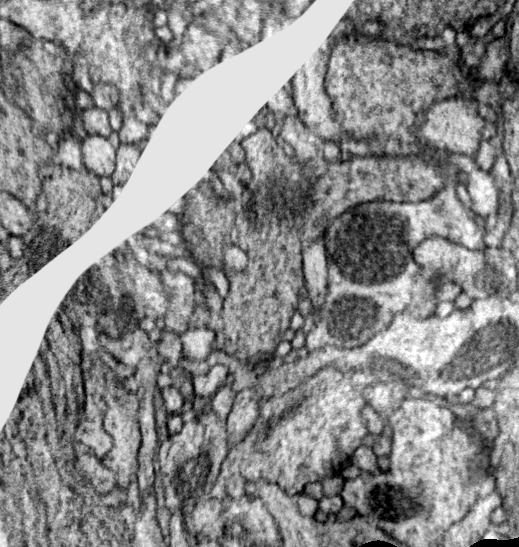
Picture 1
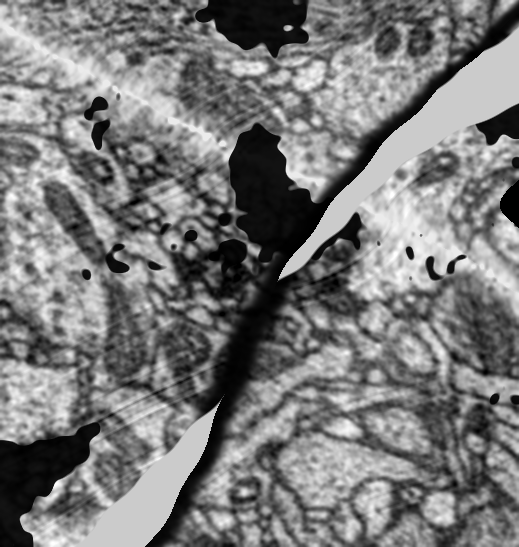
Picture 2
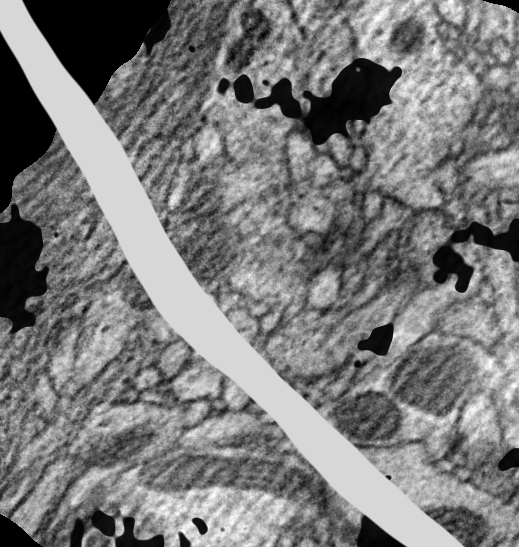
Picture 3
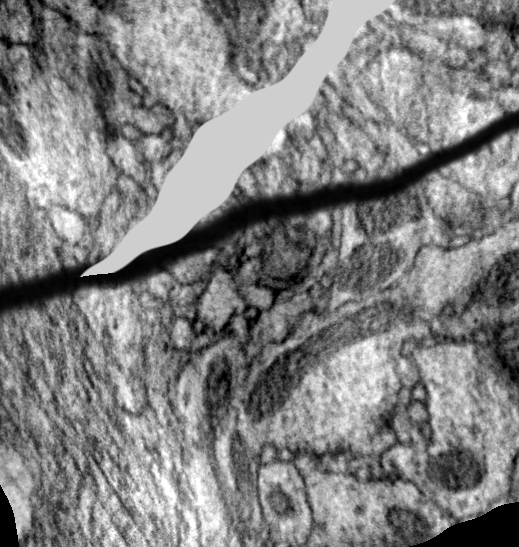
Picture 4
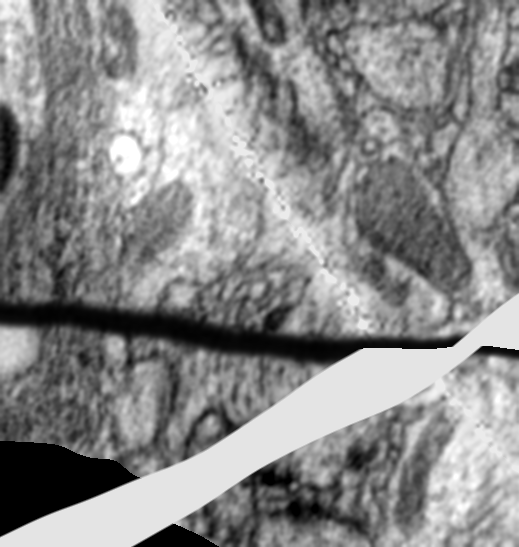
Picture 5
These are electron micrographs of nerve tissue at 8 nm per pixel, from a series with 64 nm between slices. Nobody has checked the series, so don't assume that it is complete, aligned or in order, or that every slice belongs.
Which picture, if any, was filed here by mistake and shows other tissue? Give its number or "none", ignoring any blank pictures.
none

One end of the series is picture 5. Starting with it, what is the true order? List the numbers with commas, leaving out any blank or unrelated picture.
5, 2, 4, 3, 1

